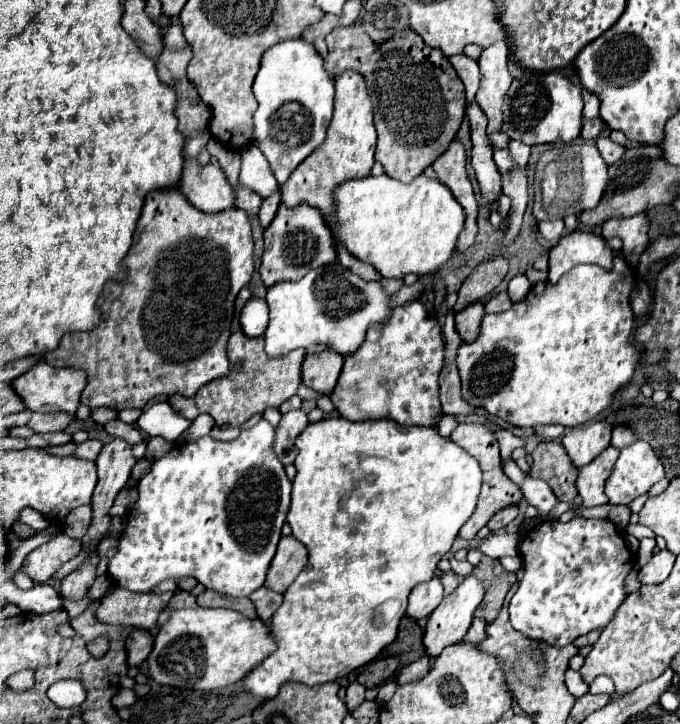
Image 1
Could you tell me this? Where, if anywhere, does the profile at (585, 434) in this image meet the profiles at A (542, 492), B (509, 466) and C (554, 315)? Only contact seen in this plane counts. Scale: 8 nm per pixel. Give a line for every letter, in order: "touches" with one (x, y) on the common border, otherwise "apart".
A: apart
B: apart
C: touches (582, 425)

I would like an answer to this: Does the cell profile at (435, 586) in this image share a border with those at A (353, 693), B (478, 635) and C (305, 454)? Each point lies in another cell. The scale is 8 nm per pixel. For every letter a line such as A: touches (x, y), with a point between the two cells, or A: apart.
A: apart
B: apart
C: touches (411, 590)

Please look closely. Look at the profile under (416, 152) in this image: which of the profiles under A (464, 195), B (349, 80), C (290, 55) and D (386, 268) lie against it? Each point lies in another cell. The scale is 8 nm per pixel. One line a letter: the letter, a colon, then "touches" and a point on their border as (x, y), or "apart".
A: touches (443, 152)
B: touches (371, 101)
C: touches (326, 69)
D: touches (401, 180)

